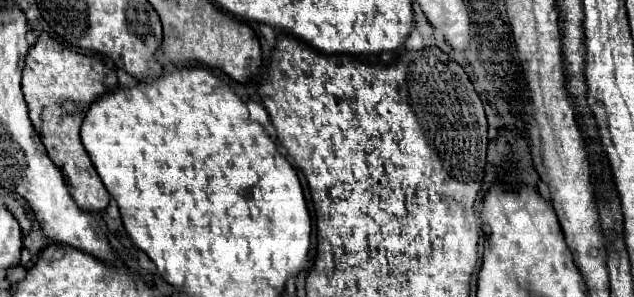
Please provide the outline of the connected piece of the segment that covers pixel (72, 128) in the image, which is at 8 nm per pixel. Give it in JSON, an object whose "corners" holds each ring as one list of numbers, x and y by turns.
{"corners":[[41,33,37,43,27,51,23,67,23,95,29,105,29,117,35,129,41,131,41,141,47,147,51,161,61,169,69,193,85,211,103,211,111,199,79,139,79,127,85,111,107,91,107,87,117,87,117,73,113,67,97,55,83,55,59,47,49,33]]}

